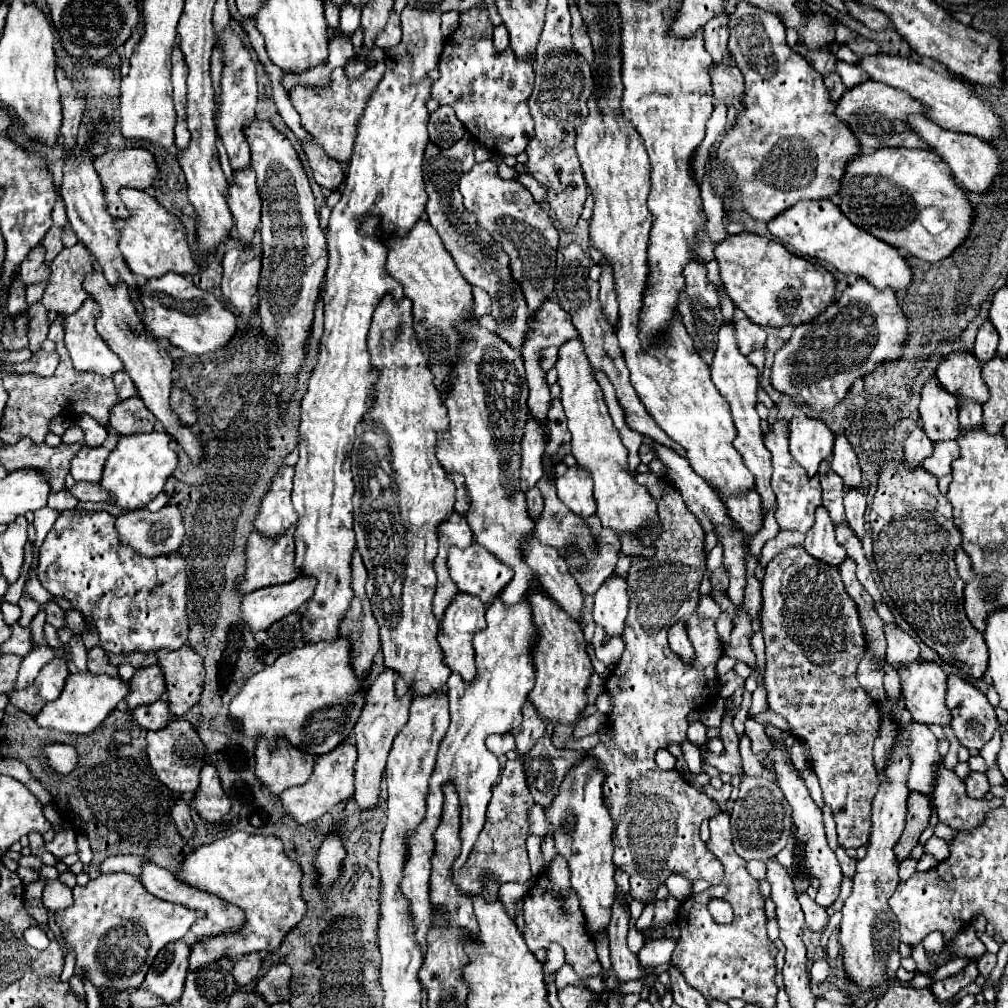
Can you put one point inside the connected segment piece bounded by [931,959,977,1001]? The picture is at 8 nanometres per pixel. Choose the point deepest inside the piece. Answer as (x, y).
(943, 990)

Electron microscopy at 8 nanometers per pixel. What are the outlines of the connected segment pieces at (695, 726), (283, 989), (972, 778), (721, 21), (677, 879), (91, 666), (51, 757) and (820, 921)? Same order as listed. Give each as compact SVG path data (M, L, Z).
M693 721L687 731L687 741L701 749L707 743L707 727L701 721Z
M285 963L273 965L265 977L259 979L257 983L257 993L267 999L267 1003L279 1003L279 1001L289 1001L291 997L291 967Z
M971 773L965 781L965 787L967 787L967 795L969 797L975 797L975 799L983 799L985 793L989 791L989 781L987 781L987 775L983 773Z
M721 13L715 19L711 19L711 23L707 23L705 27L705 49L709 51L709 55L713 55L713 59L719 63L723 59L723 55L727 55L727 21L729 15Z
M671 875L665 885L667 885L669 893L671 893L679 903L683 903L685 899L691 897L691 881L681 879L681 875Z
M93 647L87 653L87 669L91 673L107 673L107 675L117 675L117 667L109 663L107 653L103 651L103 647Z
M51 743L43 747L43 757L45 757L45 765L57 775L69 775L79 763L79 755L75 747L65 743Z
M801 893L799 895L799 903L801 903L801 909L805 913L805 923L811 931L821 931L823 925L827 923L829 915L827 911L815 903L815 899L811 899L807 893Z

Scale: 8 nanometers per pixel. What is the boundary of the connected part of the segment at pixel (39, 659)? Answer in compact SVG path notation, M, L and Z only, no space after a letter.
M37 647L27 657L23 657L23 663L21 663L21 669L19 669L19 677L17 677L17 691L29 687L35 681L35 677L39 675L39 671L47 663L51 663L55 657L57 655L55 655L55 651L51 647Z

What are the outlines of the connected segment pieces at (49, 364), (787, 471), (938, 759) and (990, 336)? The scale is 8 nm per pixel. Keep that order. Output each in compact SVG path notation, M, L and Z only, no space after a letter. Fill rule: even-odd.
M39 349L37 353L33 353L33 357L29 361L3 363L3 371L5 373L37 373L41 377L51 377L55 373L57 363L59 363L59 355L55 351L47 353L47 351Z
M777 421L773 433L765 435L765 447L771 451L773 455L773 491L777 497L777 523L781 529L791 529L791 531L801 531L807 533L813 527L815 521L815 509L821 505L821 485L819 485L819 477L815 479L807 479L807 473L803 471L803 467L799 467L795 463L795 459L791 457L789 449L787 449L787 421Z
M911 723L905 727L903 741L907 747L907 757L911 761L907 775L909 793L931 795L937 781L937 767L943 763L943 757L937 751L937 739L927 725Z
M985 321L983 327L977 333L977 341L975 341L975 347L973 347L973 355L981 363L985 363L985 361L989 361L989 359L995 357L997 343L999 343L999 337L995 335L995 327L989 321Z

